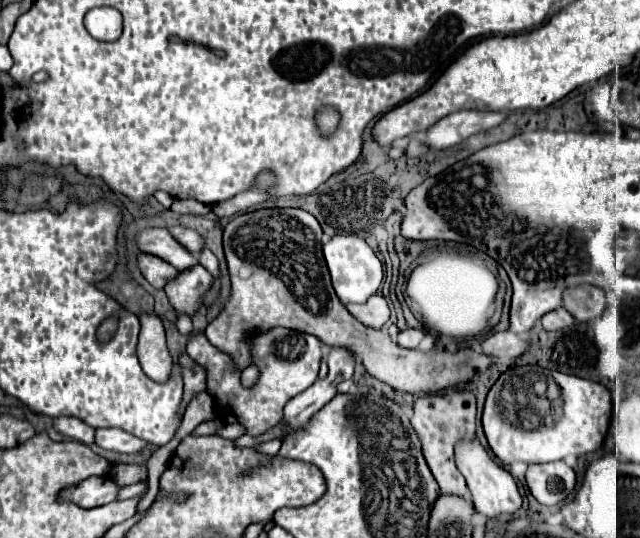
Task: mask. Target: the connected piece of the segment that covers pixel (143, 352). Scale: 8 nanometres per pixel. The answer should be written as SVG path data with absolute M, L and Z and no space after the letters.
M143 313L137 355L143 371L157 383L165 383L171 375L173 359L166 344L165 329L156 315Z

